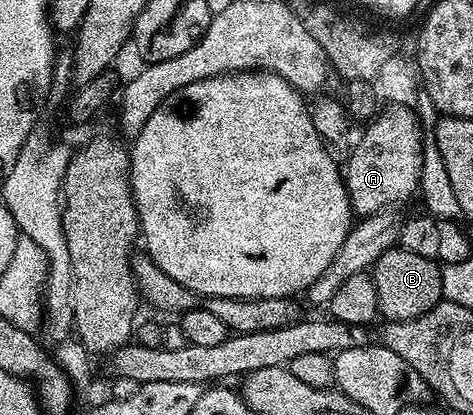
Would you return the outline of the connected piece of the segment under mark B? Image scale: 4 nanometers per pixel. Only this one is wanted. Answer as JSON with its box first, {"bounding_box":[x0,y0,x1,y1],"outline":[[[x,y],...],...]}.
{"bounding_box":[371,248,443,322],"outline":[[[400,248],[385,250],[371,268],[373,283],[379,292],[380,317],[391,322],[415,320],[435,308],[435,304],[443,298],[441,272],[442,267],[427,256],[419,256],[416,252]]]}

